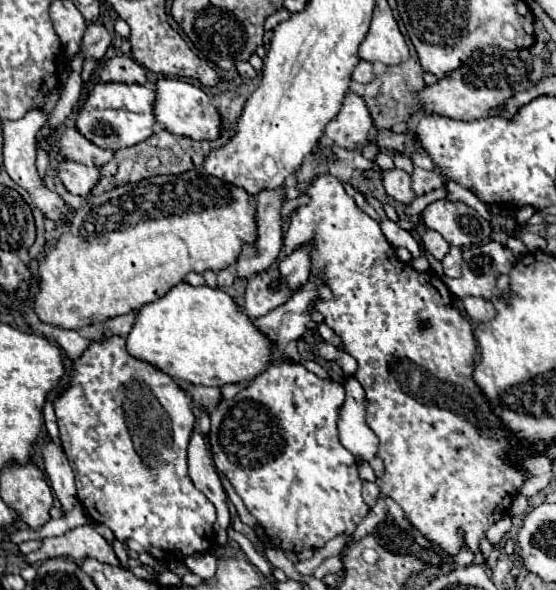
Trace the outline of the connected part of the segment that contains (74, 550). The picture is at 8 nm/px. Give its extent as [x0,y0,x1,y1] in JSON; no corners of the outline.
[25,524,119,566]

